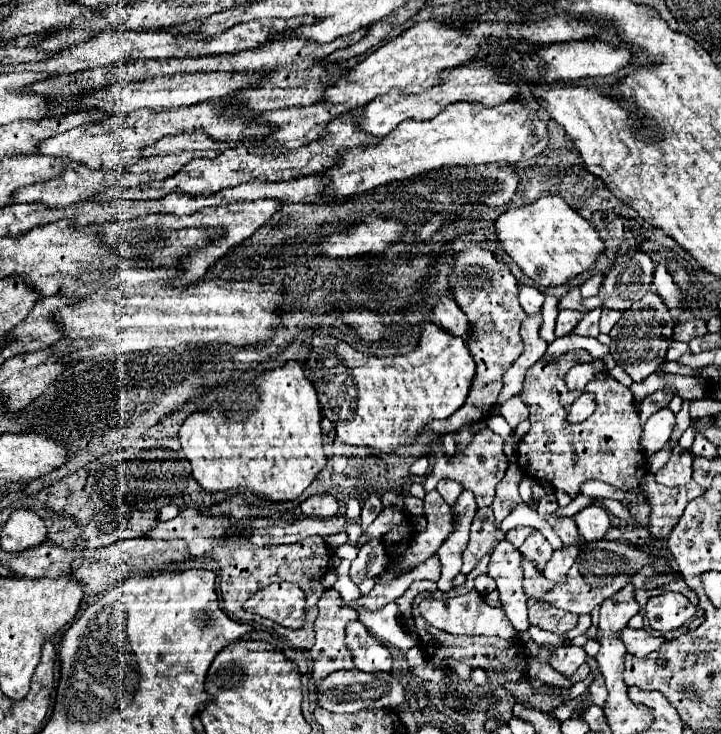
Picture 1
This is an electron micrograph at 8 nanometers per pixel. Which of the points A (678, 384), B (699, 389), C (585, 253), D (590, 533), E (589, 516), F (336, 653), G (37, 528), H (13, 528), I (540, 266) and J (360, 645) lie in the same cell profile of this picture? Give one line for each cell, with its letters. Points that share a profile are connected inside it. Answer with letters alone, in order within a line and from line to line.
A B
C I
D E
F
G H
J

